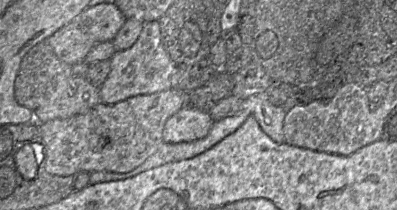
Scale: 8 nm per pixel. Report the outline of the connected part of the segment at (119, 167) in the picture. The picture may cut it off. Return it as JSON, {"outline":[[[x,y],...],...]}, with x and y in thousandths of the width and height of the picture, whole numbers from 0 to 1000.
{"outline":[[[446,419],[327,462],[290,495],[249,495],[217,538],[136,567],[98,595],[113,705],[113,810],[174,838],[214,814],[325,819],[355,786],[411,676],[418,576],[471,495],[471,448]]]}

